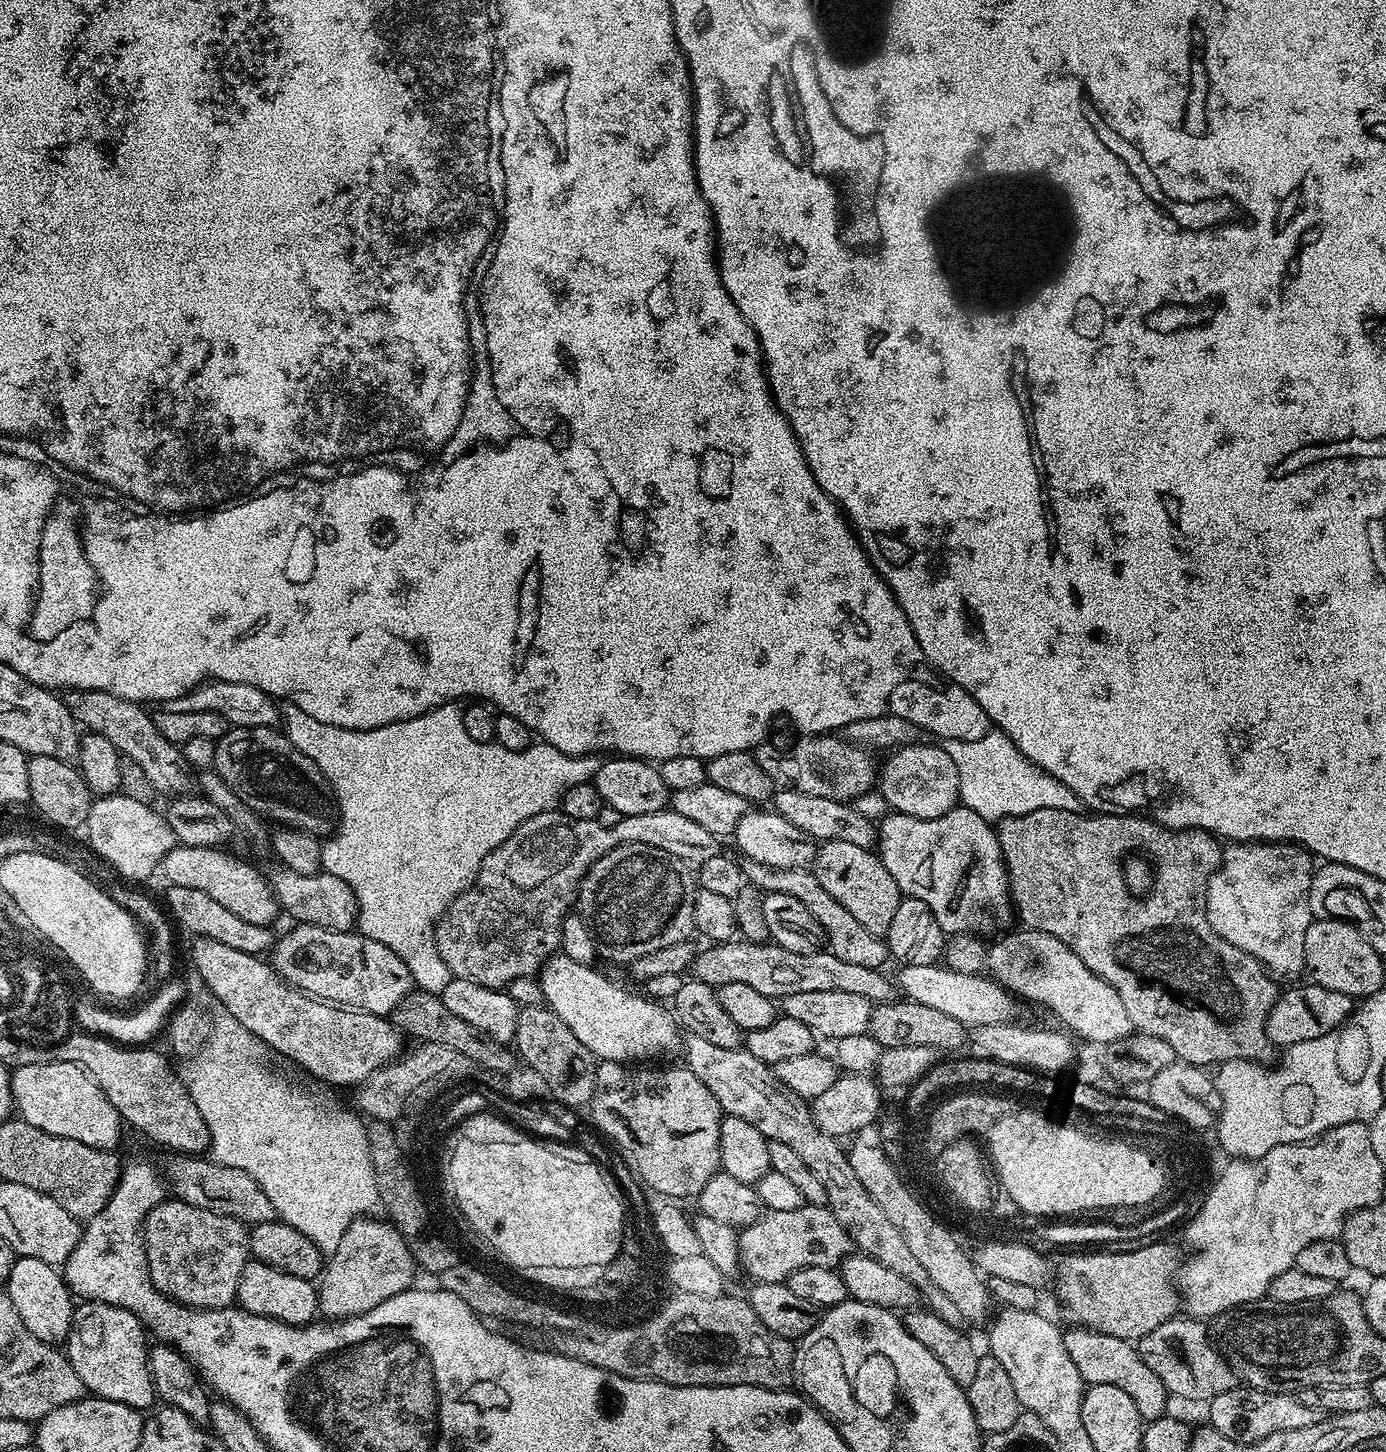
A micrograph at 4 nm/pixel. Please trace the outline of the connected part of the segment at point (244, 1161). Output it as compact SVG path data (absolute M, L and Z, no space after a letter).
M216 1010L216 1013L212 1016L212 1028L210 1024L204 1043L196 1049L194 1055L187 1061L187 1064L189 1063L188 1076L186 1075L188 1093L190 1098L194 1098L194 1106L198 1106L198 1114L202 1114L202 1122L206 1122L206 1130L210 1132L208 1147L211 1159L222 1166L234 1166L234 1170L246 1170L246 1174L250 1174L250 1178L254 1178L254 1182L258 1182L258 1186L262 1186L262 1190L266 1190L266 1198L270 1198L277 1217L283 1220L285 1224L294 1226L294 1230L306 1234L306 1238L310 1238L310 1242L317 1244L321 1252L330 1254L338 1246L342 1234L346 1234L350 1222L367 1217L369 1212L380 1204L376 1175L370 1158L368 1129L365 1121L355 1111L323 1112L302 1089L287 1084L278 1073L272 1072L271 1066L268 1065L268 1056L270 1057L269 1049L257 1036L250 1034L250 1030L246 1030L246 1026L242 1026L242 1022L235 1020L229 1012Z

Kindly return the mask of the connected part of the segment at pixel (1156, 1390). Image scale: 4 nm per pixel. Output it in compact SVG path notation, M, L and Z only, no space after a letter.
M1079 1326L1071 1327L1064 1332L1066 1352L1074 1361L1074 1366L1082 1375L1084 1382L1089 1384L1104 1384L1118 1386L1129 1394L1142 1414L1145 1422L1157 1420L1167 1411L1166 1400L1170 1398L1167 1388L1162 1385L1158 1374L1147 1366L1139 1354L1139 1349L1127 1340L1112 1338L1100 1332L1090 1331Z

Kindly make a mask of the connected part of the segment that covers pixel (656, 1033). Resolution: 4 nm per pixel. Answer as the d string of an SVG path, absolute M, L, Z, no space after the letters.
M563 954L552 956L541 968L538 981L545 1003L562 1018L574 1038L578 1038L578 1042L582 1042L582 1046L586 1046L586 1050L590 1050L597 1061L648 1062L651 1056L664 1056L681 1047L682 1029L663 1003L650 1000L642 994L638 996L634 992L627 992L622 985L607 980L590 965L580 963L579 959L570 959Z

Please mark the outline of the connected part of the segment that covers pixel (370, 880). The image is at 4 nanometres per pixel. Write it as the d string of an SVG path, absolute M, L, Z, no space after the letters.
M456 702L443 704L426 714L409 720L395 720L392 724L378 726L374 730L346 730L338 726L326 726L326 722L318 722L318 718L310 718L310 714L306 714L306 710L289 703L283 705L282 724L283 720L282 731L288 741L298 750L302 750L302 754L306 754L306 758L313 760L318 766L318 770L322 770L322 774L328 779L328 786L332 790L334 804L338 809L338 830L333 831L328 838L332 840L325 839L320 846L321 869L334 874L334 878L342 878L342 882L346 882L346 886L350 886L350 890L354 890L358 909L356 928L360 935L374 938L374 942L382 942L382 946L390 946L390 950L394 950L394 954L398 954L398 958L402 958L402 962L406 962L406 970L410 970L413 985L419 991L437 994L446 990L446 986L450 986L450 982L454 978L452 971L448 969L446 962L442 962L442 958L438 954L435 929L437 920L452 905L454 898L458 898L466 889L472 887L486 854L490 854L498 846L502 846L502 842L506 842L506 838L510 838L510 834L514 834L514 830L518 830L518 826L522 826L522 822L543 812L553 811L563 801L566 790L570 790L570 786L595 781L598 770L605 761L605 757L600 754L571 756L543 742L532 742L523 752L504 749L495 742L479 744L474 742L474 738L470 738L470 734L466 734L464 708Z

